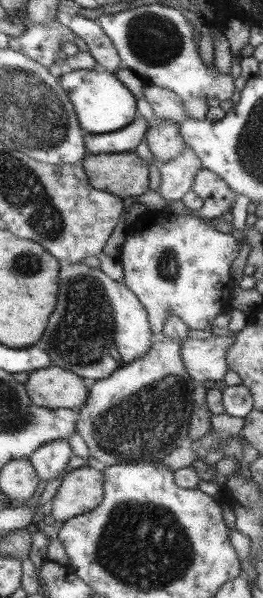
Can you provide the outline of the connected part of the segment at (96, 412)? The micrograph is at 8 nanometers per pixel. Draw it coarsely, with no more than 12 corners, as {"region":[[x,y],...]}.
{"region":[[181,339],[88,388],[76,431],[100,467],[189,445]]}

